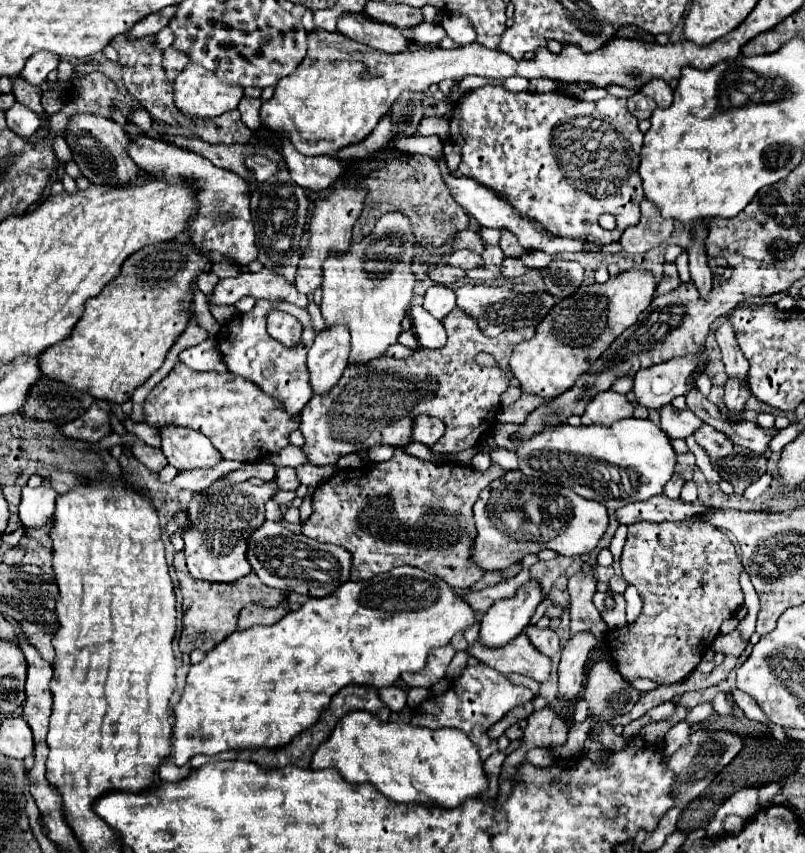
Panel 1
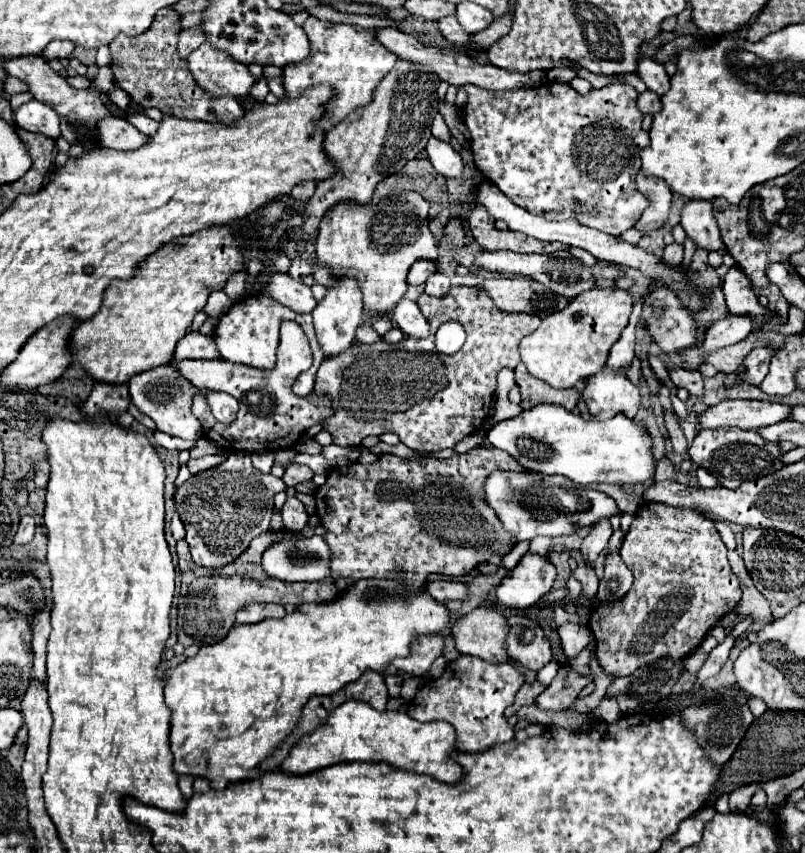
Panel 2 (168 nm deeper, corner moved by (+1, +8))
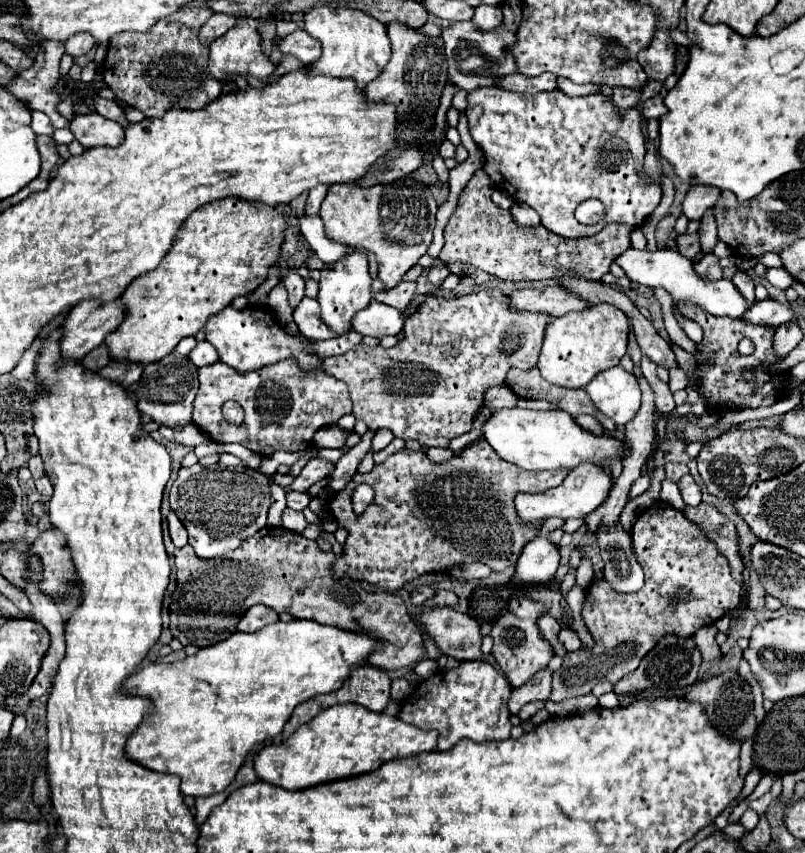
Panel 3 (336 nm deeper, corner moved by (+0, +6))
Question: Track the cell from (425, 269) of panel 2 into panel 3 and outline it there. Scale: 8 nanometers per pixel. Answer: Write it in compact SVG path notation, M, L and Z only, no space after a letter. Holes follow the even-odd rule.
M403 280L403 282L401 282L399 286L395 286L393 290L389 290L389 292L379 292L379 294L375 294L373 298L403 312L403 310L409 306L409 302L415 298L415 290L417 290L417 282L415 282L415 280Z

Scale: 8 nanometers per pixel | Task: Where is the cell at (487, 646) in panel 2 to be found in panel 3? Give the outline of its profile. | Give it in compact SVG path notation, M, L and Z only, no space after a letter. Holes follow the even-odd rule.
M431 608L431 610L425 610L419 616L419 622L427 628L429 636L437 642L437 648L443 654L453 656L457 660L481 660L483 658L483 652L481 652L481 642L483 642L481 626L469 614L457 612L455 608Z

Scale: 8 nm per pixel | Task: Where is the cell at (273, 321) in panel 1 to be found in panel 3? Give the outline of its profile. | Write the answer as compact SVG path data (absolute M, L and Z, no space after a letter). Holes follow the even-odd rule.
M287 358L255 372L235 372L227 364L217 362L199 368L199 392L193 402L193 424L211 440L221 444L243 444L261 456L271 456L277 450L305 450L313 442L313 434L337 422L343 414L351 414L351 398L347 386L325 372L301 376L297 360ZM225 400L237 400L245 410L243 424L227 424L221 406Z

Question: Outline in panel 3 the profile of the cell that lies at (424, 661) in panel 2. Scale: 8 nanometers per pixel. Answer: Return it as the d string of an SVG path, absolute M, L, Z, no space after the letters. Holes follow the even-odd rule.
M265 526L259 530L255 536L247 538L235 552L223 558L215 560L201 560L191 546L177 548L175 552L175 568L177 568L177 588L171 596L171 632L173 636L183 644L195 644L199 648L211 646L215 642L221 642L229 638L237 630L239 618L253 606L253 604L265 604L273 608L277 614L289 612L295 618L309 618L317 620L321 624L331 624L343 630L353 630L359 632L365 630L373 636L379 636L383 640L383 648L373 652L369 656L369 664L385 670L399 670L407 666L415 666L423 654L425 654L425 644L421 630L415 626L407 604L403 602L401 596L389 594L389 592L365 592L357 580L351 578L339 578L335 580L329 574L329 566L335 560L333 550L323 552L315 540L307 540L301 534L289 532L285 528L271 528Z

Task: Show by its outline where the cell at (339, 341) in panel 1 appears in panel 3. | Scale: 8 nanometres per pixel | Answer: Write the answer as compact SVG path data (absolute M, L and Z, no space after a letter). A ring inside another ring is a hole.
M353 250L347 258L325 264L325 268L321 270L317 300L321 304L321 318L327 328L331 328L331 332L335 332L337 336L347 334L351 330L351 318L371 302L371 276L365 250Z

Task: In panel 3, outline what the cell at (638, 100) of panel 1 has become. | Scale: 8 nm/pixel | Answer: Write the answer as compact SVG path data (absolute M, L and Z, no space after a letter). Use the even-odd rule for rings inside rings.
M655 94L651 96L649 100L645 100L643 104L643 116L649 120L649 118L661 118L667 114L667 106L663 104L663 96Z

